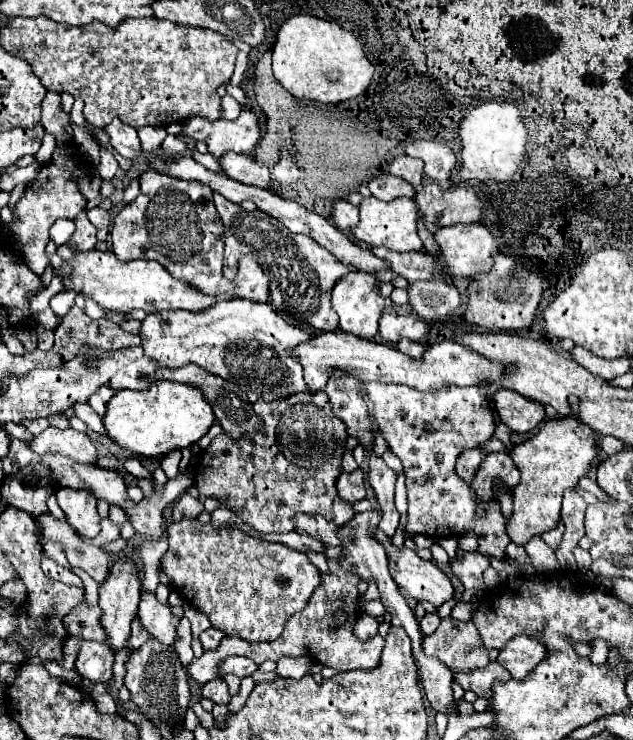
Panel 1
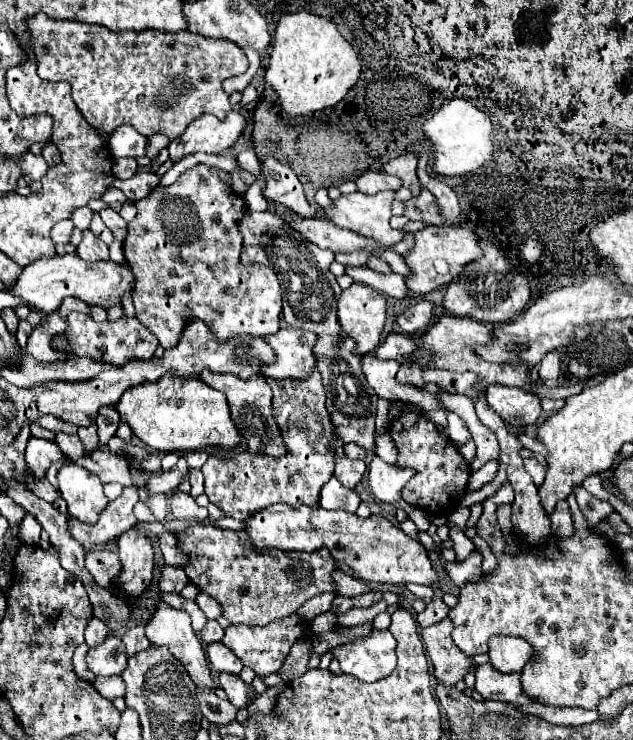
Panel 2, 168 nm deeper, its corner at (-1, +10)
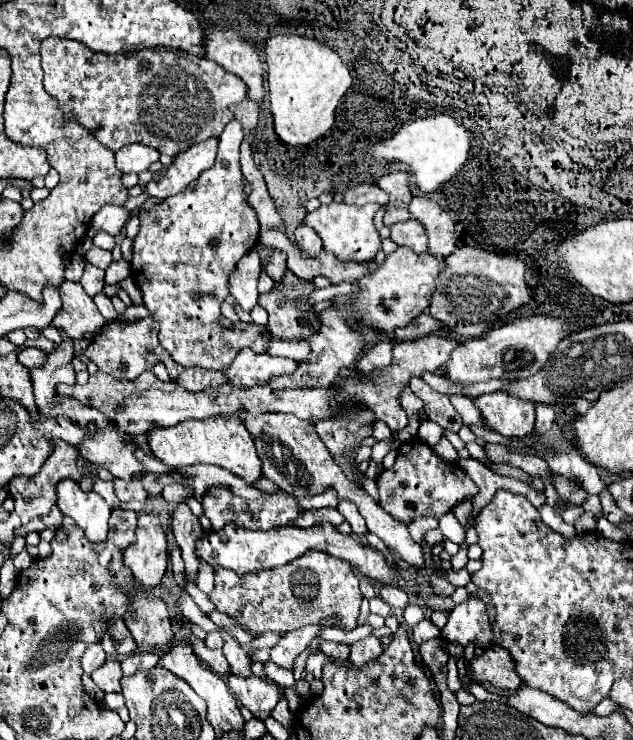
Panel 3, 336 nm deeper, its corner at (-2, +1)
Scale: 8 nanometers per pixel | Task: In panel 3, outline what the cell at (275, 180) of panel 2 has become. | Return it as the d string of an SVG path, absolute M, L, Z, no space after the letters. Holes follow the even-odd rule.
M300 223L300 225L296 227L294 235L296 235L296 243L302 247L304 255L316 255L316 253L322 249L322 241L320 241L320 237L316 235L316 231L310 229L310 227L306 227L304 223Z

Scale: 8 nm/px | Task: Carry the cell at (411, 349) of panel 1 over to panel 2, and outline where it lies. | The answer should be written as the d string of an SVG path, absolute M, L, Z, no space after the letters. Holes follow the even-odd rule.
M389 334L383 344L375 350L375 356L379 360L399 360L403 356L413 354L417 348L415 340L405 334Z

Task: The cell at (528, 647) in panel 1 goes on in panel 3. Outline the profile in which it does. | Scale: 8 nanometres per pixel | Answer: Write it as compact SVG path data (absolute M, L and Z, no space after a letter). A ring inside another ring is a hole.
M492 645L480 657L474 657L472 671L476 681L492 683L504 691L516 691L522 685L522 679L516 673L516 661L504 647L498 645Z

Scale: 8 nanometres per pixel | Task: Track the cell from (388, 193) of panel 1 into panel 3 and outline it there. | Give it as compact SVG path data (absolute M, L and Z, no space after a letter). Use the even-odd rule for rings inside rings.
M358 185L358 187L352 187L344 193L344 203L350 203L350 205L366 205L366 203L380 203L380 205L386 205L388 203L388 193L386 191L380 191L378 185Z

